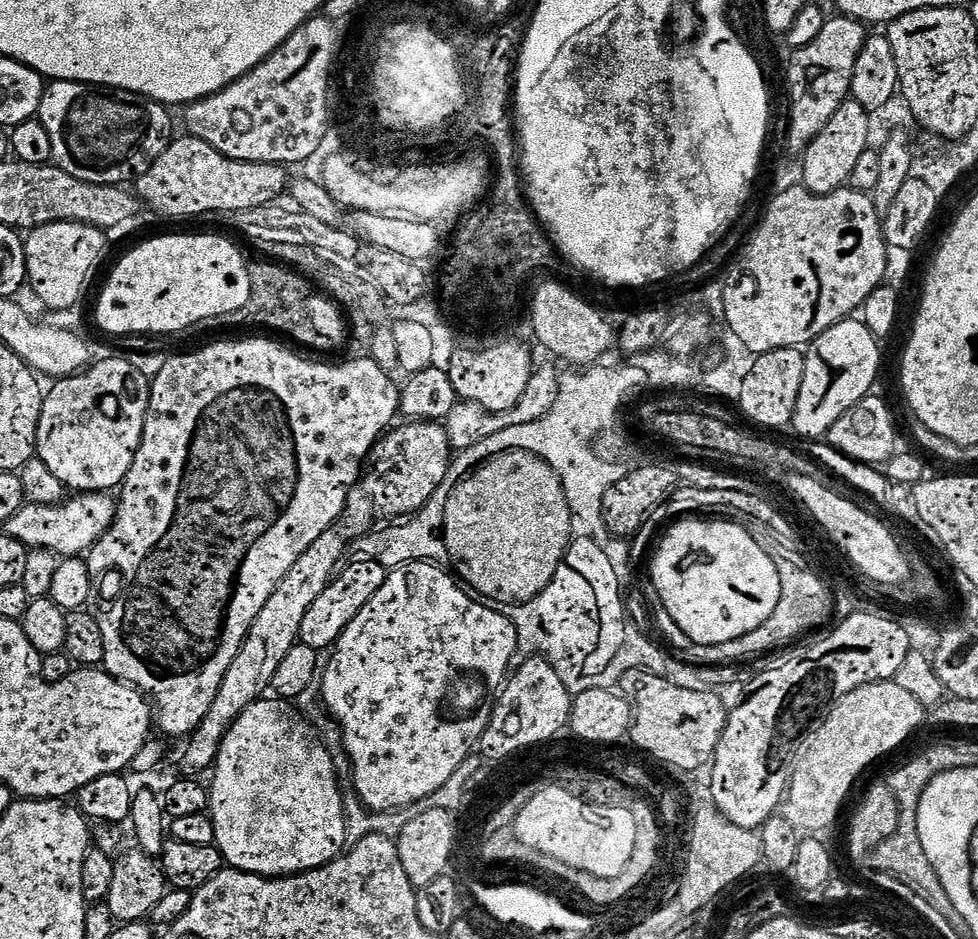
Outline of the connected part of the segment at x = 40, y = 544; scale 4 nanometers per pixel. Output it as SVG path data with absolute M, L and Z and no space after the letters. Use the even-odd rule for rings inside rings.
M85 492L71 498L73 500L68 498L50 505L25 503L9 518L6 525L8 536L22 542L29 550L45 548L60 558L76 558L87 553L112 524L117 501L103 492Z

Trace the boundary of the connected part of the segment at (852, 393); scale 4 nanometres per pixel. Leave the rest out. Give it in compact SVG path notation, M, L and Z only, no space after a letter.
M849 318L830 326L814 342L814 348L824 355L828 367L828 380L820 380L813 390L812 412L801 411L798 416L800 432L804 436L827 437L834 422L846 414L858 402L862 402L873 391L876 379L880 376L881 341L877 340L864 324L863 319Z

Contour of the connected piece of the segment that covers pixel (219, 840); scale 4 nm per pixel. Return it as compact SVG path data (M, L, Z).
M261 698L254 701L252 705L246 706L240 716L229 726L215 760L214 771L211 773L213 776L212 784L210 783L210 815L216 835L215 847L220 848L221 854L224 855L223 863L227 867L237 868L243 872L257 872L259 876L286 876L320 868L341 855L349 843L348 823L350 820L348 816L344 817L344 796L340 793L340 784L336 781L336 764L332 761L327 746L312 733L311 726L300 717L296 706L279 698L268 699Z

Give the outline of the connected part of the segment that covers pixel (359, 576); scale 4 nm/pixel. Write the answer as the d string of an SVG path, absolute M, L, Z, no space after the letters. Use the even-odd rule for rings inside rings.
M374 558L374 560L360 560L357 564L350 565L344 573L342 572L332 580L322 594L318 595L310 610L306 612L302 621L299 643L317 650L331 649L346 630L346 626L354 622L362 606L366 606L366 602L370 602L370 598L374 598L374 594L382 590L389 569L385 568L379 559Z

